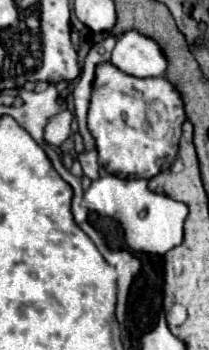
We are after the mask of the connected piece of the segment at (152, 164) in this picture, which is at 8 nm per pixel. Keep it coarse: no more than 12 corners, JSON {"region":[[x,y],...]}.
{"region":[[100,63],[88,129],[98,163],[150,179],[186,121],[166,77]]}

